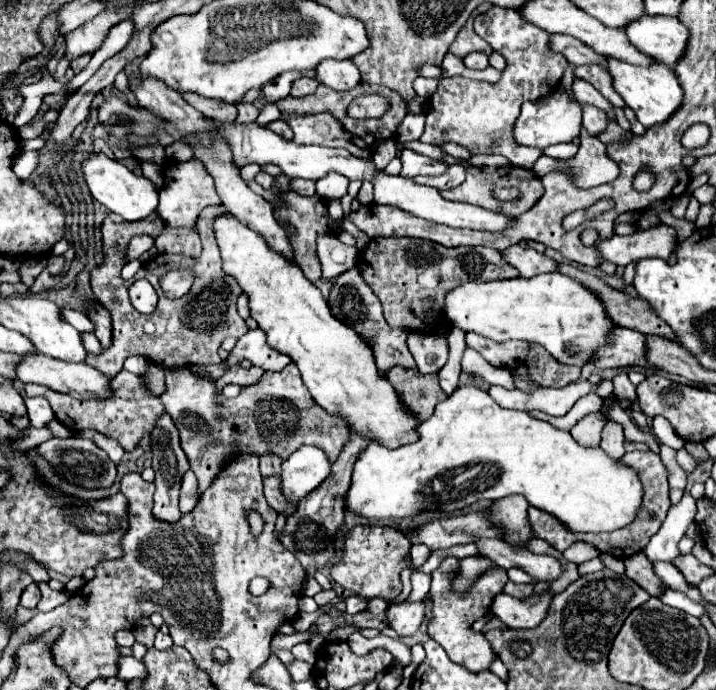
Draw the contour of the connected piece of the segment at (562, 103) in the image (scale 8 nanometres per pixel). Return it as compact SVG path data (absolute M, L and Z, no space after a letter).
M554 90L546 98L522 104L522 112L520 112L520 116L514 124L514 140L516 140L516 144L544 150L546 146L552 146L552 144L558 144L558 142L570 142L574 136L580 134L580 126L582 126L580 104L570 102L566 92Z

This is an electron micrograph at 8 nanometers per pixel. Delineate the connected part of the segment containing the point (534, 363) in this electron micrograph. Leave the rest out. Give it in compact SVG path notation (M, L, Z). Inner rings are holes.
M538 344L530 346L530 354L528 354L526 364L530 368L532 382L542 384L542 386L562 388L562 386L578 380L578 376L580 376L578 366L568 366L568 364L562 364L562 362L554 360L554 356L550 356Z

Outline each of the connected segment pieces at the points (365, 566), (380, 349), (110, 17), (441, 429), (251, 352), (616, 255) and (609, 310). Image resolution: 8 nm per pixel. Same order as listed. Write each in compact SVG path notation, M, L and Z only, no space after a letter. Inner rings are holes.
M356 526L346 536L344 556L330 570L330 578L340 584L344 590L358 594L366 600L388 598L394 600L402 592L400 572L410 566L410 542L402 532L384 526Z
M354 266L334 278L332 288L330 288L330 296L328 296L328 306L330 306L330 312L334 318L342 320L342 324L354 328L354 332L368 338L368 346L374 352L374 360L376 360L378 372L382 372L382 376L386 374L386 370L390 370L394 366L404 366L404 368L416 366L414 358L410 356L410 350L406 348L408 332L404 328L390 328L386 324L384 314L382 314L382 302L372 292L372 288L366 286L366 282L362 280L358 266Z
M132 8L102 12L94 20L86 22L82 28L66 34L64 36L66 38L66 60L70 62L88 52L94 54L100 48L100 44L104 42L108 30L126 18L132 18Z
M468 384L468 386L460 386L458 390L454 390L454 394L450 394L444 402L440 402L432 414L432 418L428 418L426 422L422 422L418 428L416 428L416 434L420 436L416 442L410 442L406 446L400 446L400 448L386 448L386 446L380 446L376 442L370 442L366 446L366 450L362 452L362 456L358 456L358 460L354 462L354 470L352 470L352 480L350 480L350 486L344 494L344 508L348 508L350 512L366 518L366 520L376 520L376 522L386 522L386 520L402 520L402 518L412 518L420 512L444 512L444 514L452 514L460 508L466 508L478 500L500 500L504 496L510 496L510 494L522 494L532 506L536 508L542 508L546 512L550 512L552 516L556 516L558 520L562 520L570 530L574 532L612 532L612 530L618 530L626 524L630 524L630 520L634 520L638 508L640 508L640 502L642 502L642 484L636 476L634 470L630 470L628 466L620 464L620 460L612 460L604 454L602 448L582 448L576 444L576 440L570 436L570 432L564 432L564 430L558 430L554 426L550 426L548 422L542 422L542 420L536 420L532 416L528 416L526 412L520 412L520 410L506 410L502 406L498 406L490 394L474 384ZM488 468L494 468L494 472L498 472L494 478L486 476L484 470Z
M260 328L250 330L238 338L226 364L236 366L240 364L240 360L250 360L254 366L260 366L262 370L272 370L272 372L280 372L290 364L290 356L276 352L266 344L266 334Z
M660 224L656 228L634 232L630 236L610 236L606 240L598 238L594 242L594 248L602 262L612 262L616 266L626 266L630 262L636 262L640 258L668 258L676 240L676 230Z
M568 262L558 264L558 272L570 276L572 280L578 280L578 284L586 284L586 288L590 288L602 300L606 314L610 316L614 324L626 326L626 328L632 328L644 334L660 334L670 340L676 340L670 326L664 320L660 320L644 300L630 298L624 292L618 292L610 288L608 284L604 284L600 278L570 266Z

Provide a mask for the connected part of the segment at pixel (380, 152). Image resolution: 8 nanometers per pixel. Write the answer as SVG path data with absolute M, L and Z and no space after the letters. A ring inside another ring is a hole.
M394 139L382 140L377 144L373 151L373 160L376 165L385 165L390 163L390 161L397 156L397 148L395 146Z

